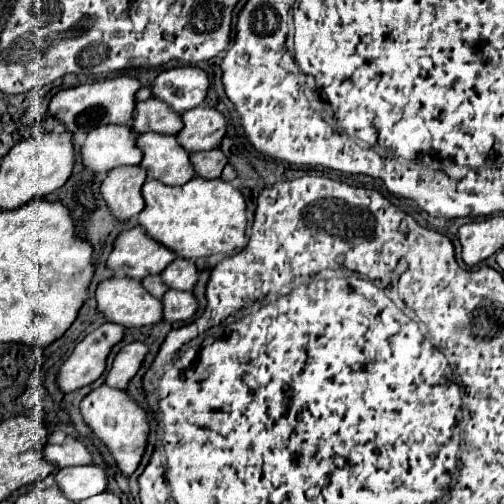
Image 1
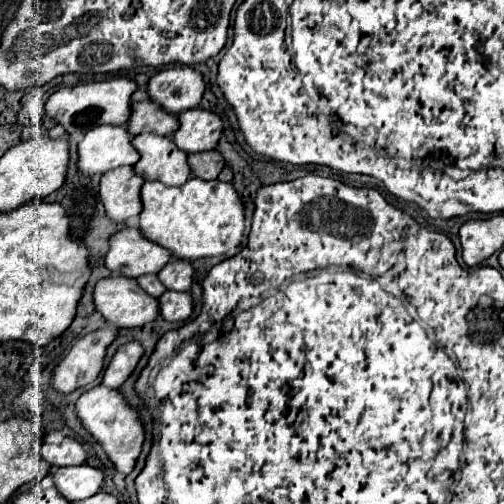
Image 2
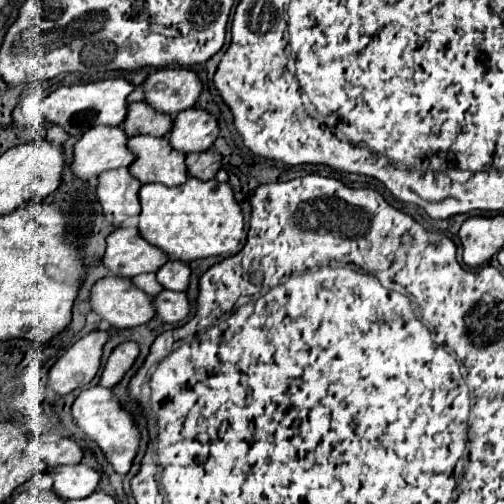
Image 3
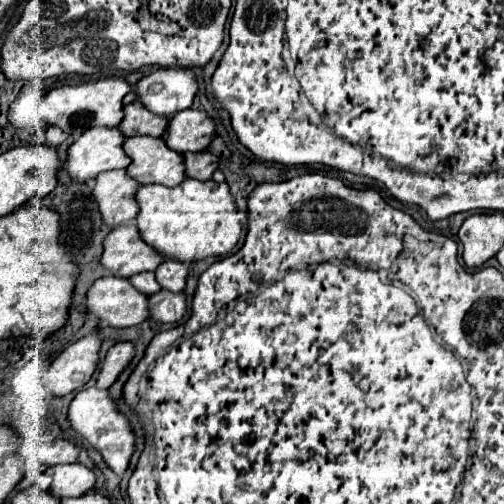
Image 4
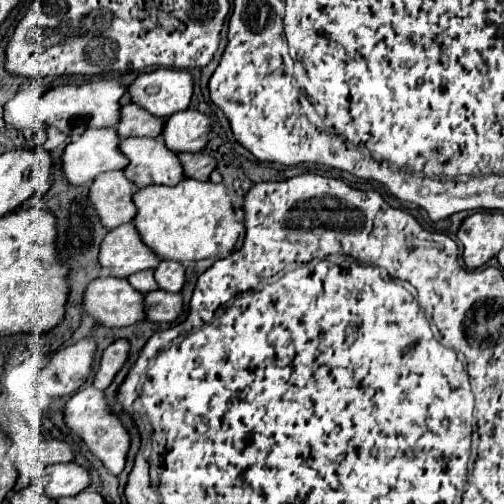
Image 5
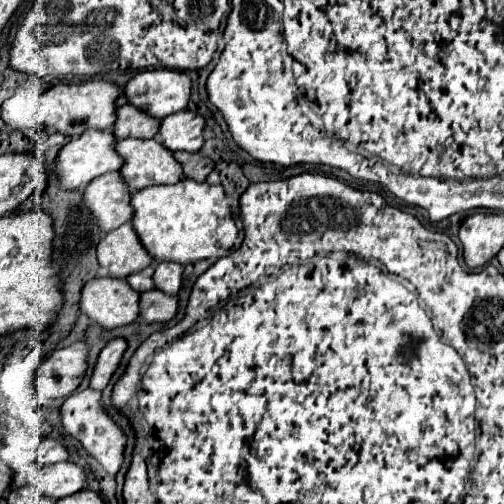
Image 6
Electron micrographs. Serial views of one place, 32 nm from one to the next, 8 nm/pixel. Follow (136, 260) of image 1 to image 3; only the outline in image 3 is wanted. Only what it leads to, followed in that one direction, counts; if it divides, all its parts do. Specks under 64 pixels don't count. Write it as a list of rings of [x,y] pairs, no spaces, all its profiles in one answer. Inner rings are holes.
[[[118,228],[116,232],[112,232],[108,238],[108,248],[104,254],[104,266],[114,274],[114,276],[126,276],[126,278],[134,278],[138,274],[144,272],[158,272],[162,268],[162,264],[168,262],[168,258],[164,256],[164,252],[160,252],[160,248],[152,248],[138,232],[138,228]]]

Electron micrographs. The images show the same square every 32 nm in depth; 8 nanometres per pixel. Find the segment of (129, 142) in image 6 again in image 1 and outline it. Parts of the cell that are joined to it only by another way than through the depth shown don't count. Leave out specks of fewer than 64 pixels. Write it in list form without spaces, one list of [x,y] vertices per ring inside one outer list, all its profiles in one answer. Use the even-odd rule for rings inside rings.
[[[148,132],[138,136],[138,144],[144,150],[144,160],[140,166],[144,166],[152,178],[170,186],[182,186],[196,176],[190,154],[180,148],[174,136]]]

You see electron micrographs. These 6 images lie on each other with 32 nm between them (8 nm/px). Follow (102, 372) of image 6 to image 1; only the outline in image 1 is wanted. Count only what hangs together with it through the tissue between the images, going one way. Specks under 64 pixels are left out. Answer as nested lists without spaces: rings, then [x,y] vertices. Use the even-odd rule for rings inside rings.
[[[132,342],[132,344],[126,344],[114,364],[112,364],[112,370],[108,372],[108,378],[106,378],[106,384],[112,386],[112,388],[128,388],[128,382],[136,376],[136,372],[140,370],[144,358],[148,354],[148,346],[142,344],[142,342]]]

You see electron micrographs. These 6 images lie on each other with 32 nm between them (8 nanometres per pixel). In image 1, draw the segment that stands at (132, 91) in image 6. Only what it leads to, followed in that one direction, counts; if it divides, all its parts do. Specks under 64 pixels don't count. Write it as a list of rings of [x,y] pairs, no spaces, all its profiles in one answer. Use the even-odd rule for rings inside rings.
[[[176,66],[162,72],[154,84],[154,96],[170,104],[176,112],[186,112],[204,102],[210,88],[208,74],[198,66]]]

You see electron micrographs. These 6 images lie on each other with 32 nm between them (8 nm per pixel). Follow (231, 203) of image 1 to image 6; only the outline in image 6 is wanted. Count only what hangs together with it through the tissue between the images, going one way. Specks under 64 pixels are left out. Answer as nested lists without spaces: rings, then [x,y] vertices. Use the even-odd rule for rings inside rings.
[[[182,178],[172,186],[148,186],[132,196],[134,218],[132,226],[140,236],[140,242],[156,258],[178,258],[172,262],[190,264],[204,258],[222,258],[240,244],[238,236],[242,226],[239,216],[232,214],[228,196],[222,184],[212,186],[206,182],[194,182]],[[186,258],[186,260],[180,260]]]

